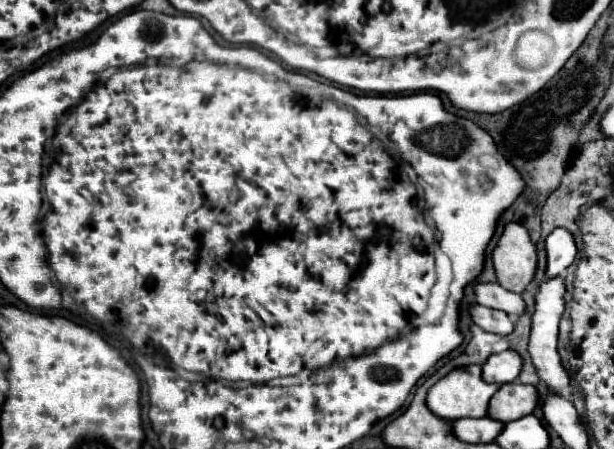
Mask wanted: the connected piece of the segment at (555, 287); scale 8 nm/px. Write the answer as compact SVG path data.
M553 278L545 280L539 288L539 294L535 296L535 314L533 314L533 328L531 328L531 338L529 338L529 354L533 358L533 364L537 368L539 378L559 394L565 394L569 388L569 376L565 368L561 366L559 354L557 354L557 334L559 334L559 318L563 314L563 292L565 284L563 278Z

